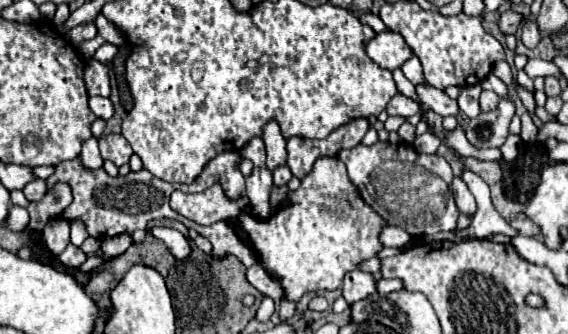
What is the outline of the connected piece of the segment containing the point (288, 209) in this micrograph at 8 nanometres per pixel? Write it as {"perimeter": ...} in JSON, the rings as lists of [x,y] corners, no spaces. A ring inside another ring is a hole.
{"perimeter":[[[328,157],[316,161],[312,173],[302,179],[298,191],[292,191],[282,209],[274,211],[266,221],[256,219],[246,211],[246,197],[230,201],[220,185],[194,195],[174,191],[170,197],[170,207],[198,225],[238,221],[248,233],[264,269],[276,277],[276,281],[286,289],[286,297],[292,301],[298,301],[310,291],[342,287],[342,279],[348,271],[356,269],[360,261],[374,257],[382,249],[378,233],[386,227],[384,219],[362,201],[356,187],[350,183],[344,163]],[[328,203],[332,203],[332,209]]]}

